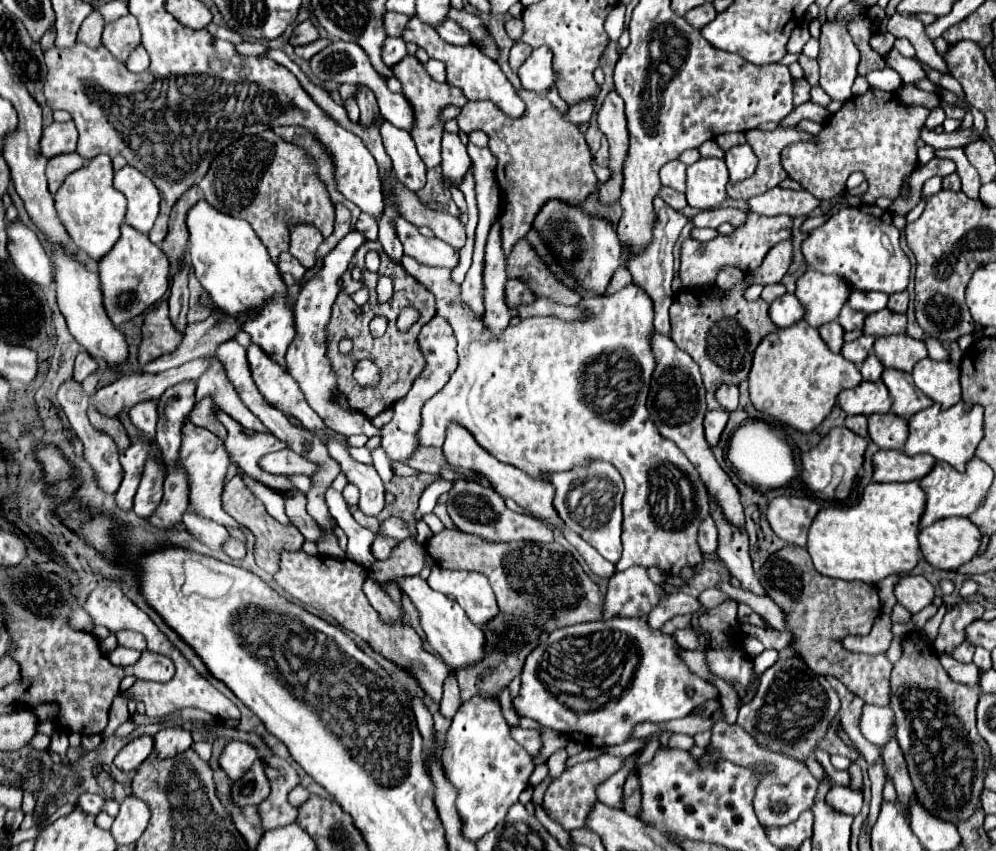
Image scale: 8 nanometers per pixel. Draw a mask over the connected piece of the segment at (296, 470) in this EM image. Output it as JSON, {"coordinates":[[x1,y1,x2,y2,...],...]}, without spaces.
{"coordinates":[[290,448,266,454,260,460,260,466,272,474,306,474,306,476,310,476,316,470,316,466,312,462,308,462,304,456,298,456]]}

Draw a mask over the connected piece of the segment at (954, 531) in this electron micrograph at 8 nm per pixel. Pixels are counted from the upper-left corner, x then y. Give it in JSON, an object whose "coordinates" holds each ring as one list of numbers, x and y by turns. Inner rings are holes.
{"coordinates":[[942,518,920,530,920,550,924,560,934,568,958,570,976,556,980,530,968,518]]}

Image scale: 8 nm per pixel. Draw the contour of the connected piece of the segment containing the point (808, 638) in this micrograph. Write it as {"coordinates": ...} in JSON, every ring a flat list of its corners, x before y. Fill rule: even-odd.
{"coordinates":[[786,546,772,554,766,564,760,570,760,582,768,590,768,596,788,614,788,626,794,634,794,652,804,658,804,662,816,670,822,676,836,676,850,692,860,696,866,704,874,706,888,706,890,704,890,670,892,664,886,660,885,654,868,655,852,654,844,650,838,640,848,634,868,634,872,628,874,618,880,614,880,602,878,602,878,590,874,586,868,586,864,582,846,582,846,580,834,580,828,576,822,576,814,570,812,560,806,552,806,548,800,546]]}

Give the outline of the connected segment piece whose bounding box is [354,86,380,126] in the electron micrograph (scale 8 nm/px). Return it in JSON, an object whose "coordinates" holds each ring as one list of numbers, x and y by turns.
{"coordinates":[[360,86,360,94,354,96,358,106,360,106,360,124,362,126,368,126,374,122,374,118,378,116,378,104,376,104,376,98,374,94,366,88,366,86]]}

